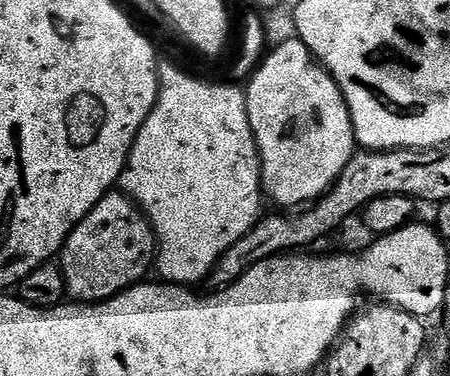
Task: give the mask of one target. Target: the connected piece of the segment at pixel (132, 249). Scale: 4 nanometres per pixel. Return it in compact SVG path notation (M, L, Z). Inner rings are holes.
M113 190L101 198L98 206L94 206L94 210L90 210L90 214L78 222L58 253L58 263L64 275L64 291L73 301L82 304L100 304L141 283L147 277L144 275L153 271L155 258L156 235L152 232L151 224L135 202L119 190Z

